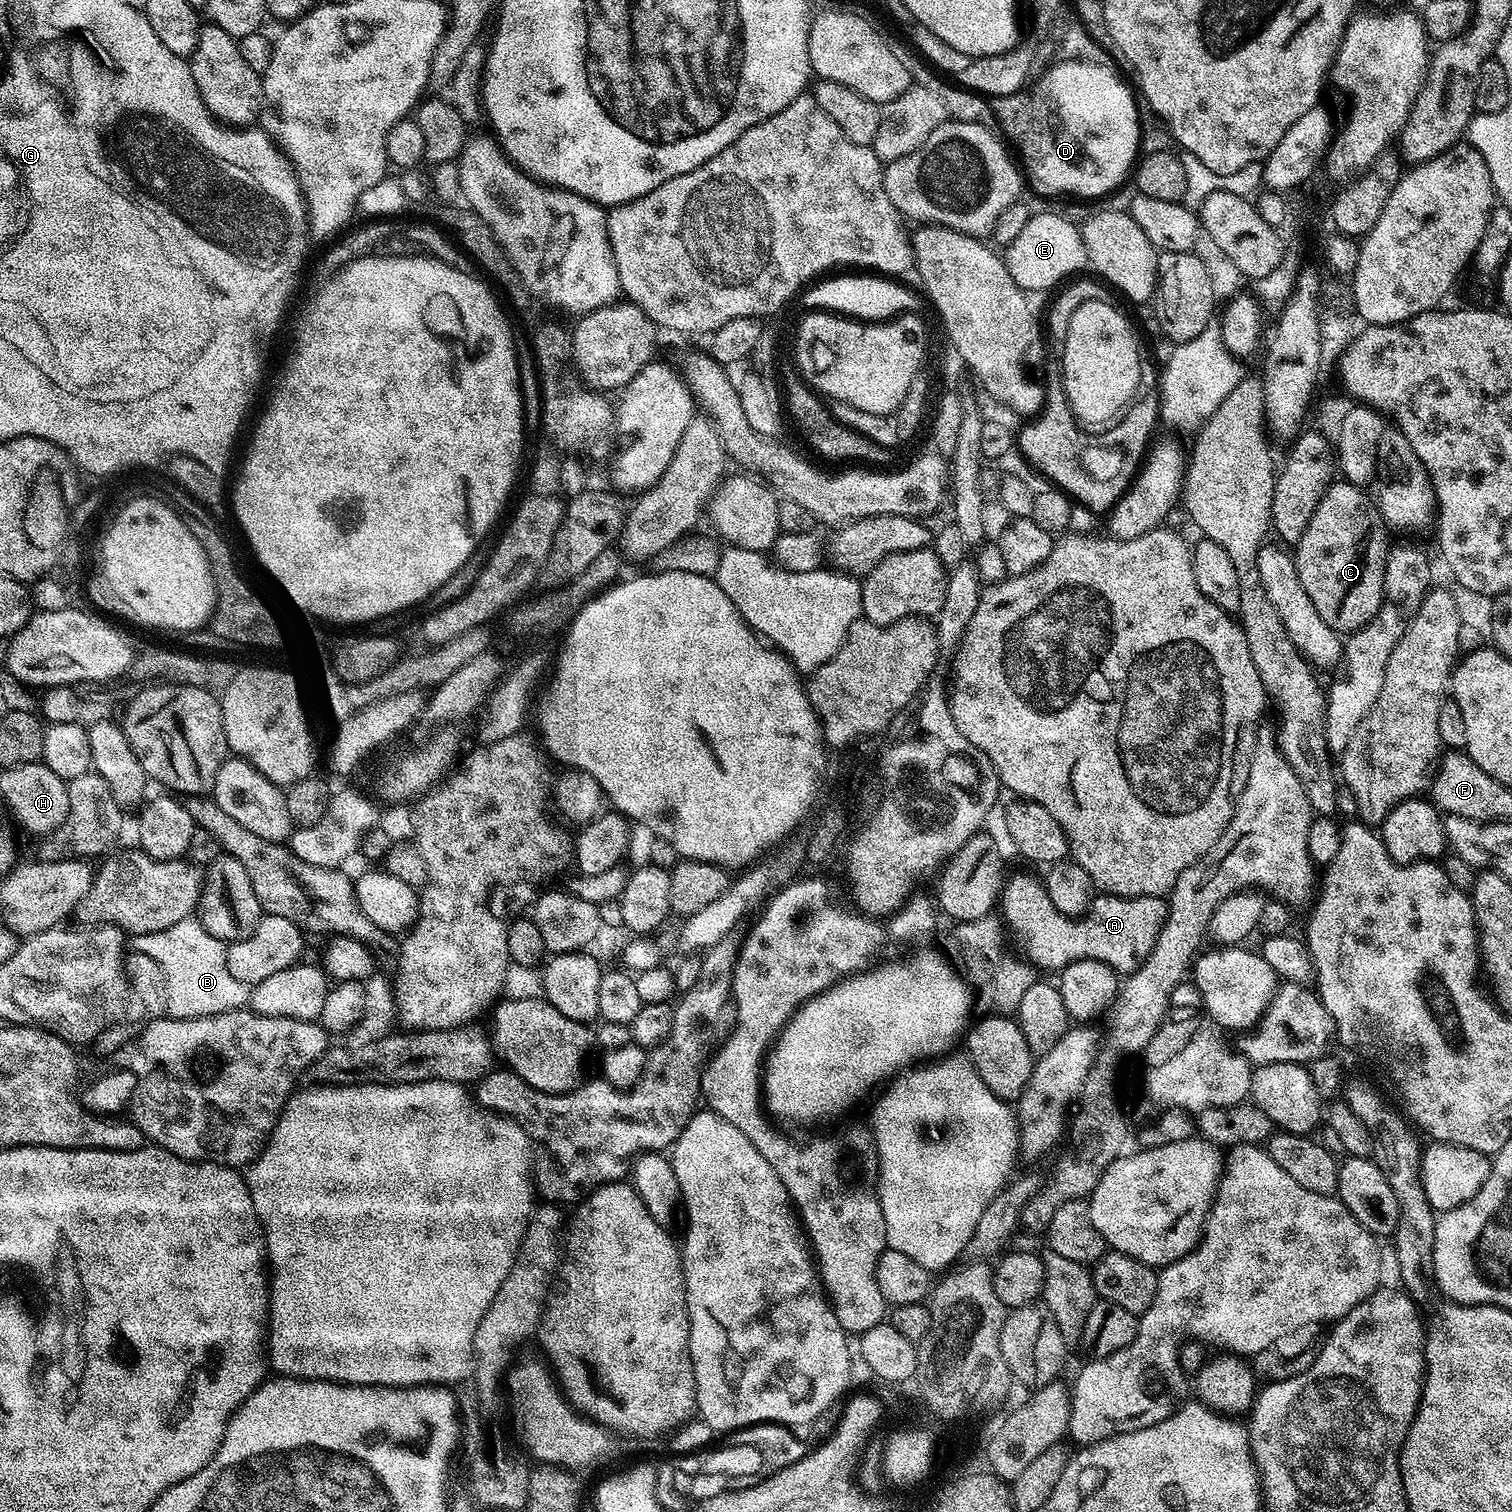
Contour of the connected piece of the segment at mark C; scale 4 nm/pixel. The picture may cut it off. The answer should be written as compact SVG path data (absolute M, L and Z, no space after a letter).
M1347 482L1332 483L1322 502L1318 502L1314 518L1310 518L1302 538L1294 544L1294 559L1302 590L1310 594L1310 602L1314 602L1318 614L1322 614L1322 622L1326 622L1326 626L1341 634L1351 634L1366 626L1366 622L1370 622L1370 618L1378 614L1380 603L1384 601L1384 563L1390 547L1390 532L1380 509L1377 508L1377 501L1366 493L1368 492L1358 485Z

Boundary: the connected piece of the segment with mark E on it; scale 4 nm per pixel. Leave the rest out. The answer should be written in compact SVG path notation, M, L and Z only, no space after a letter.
M1037 211L1033 214L1030 222L1026 222L1026 227L1019 232L1018 238L1006 245L1002 259L1008 268L1010 278L1014 278L1017 286L1025 292L1039 294L1044 292L1043 288L1055 289L1063 276L1068 276L1088 264L1081 229L1059 211Z

